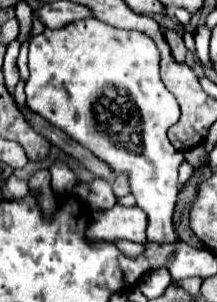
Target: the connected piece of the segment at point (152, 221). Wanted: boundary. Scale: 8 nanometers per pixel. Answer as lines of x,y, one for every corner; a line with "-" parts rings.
94,17
62,29
44,29
30,41
30,77
26,101
50,125
90,149
116,173
126,171
136,205
148,215
148,243
174,243
170,213
178,195
178,165
184,155
168,141
168,129
178,121
176,97
162,85
160,53
140,31
124,31

